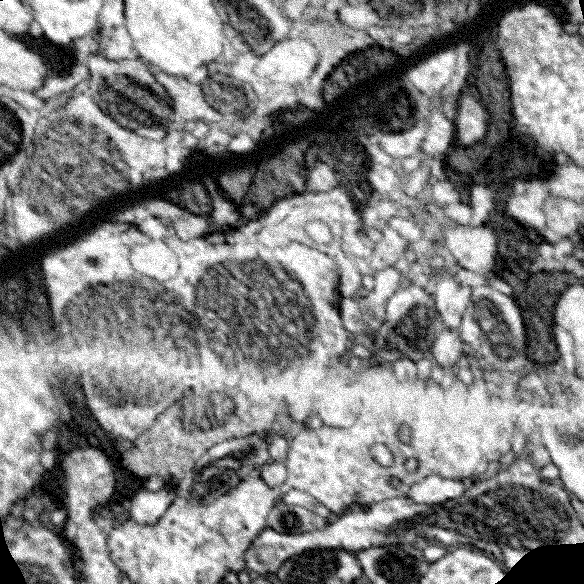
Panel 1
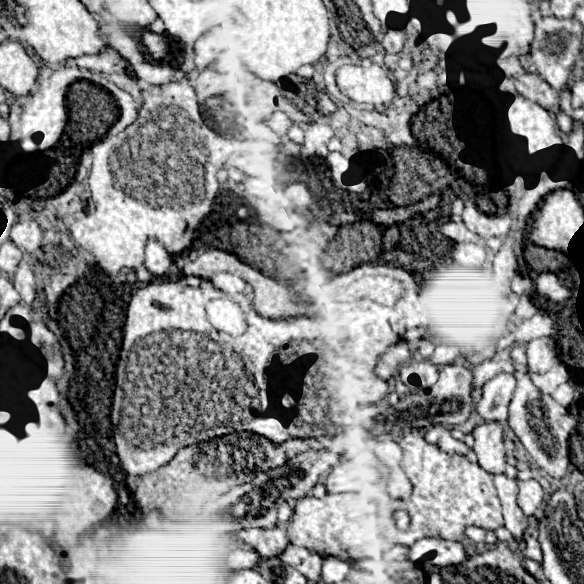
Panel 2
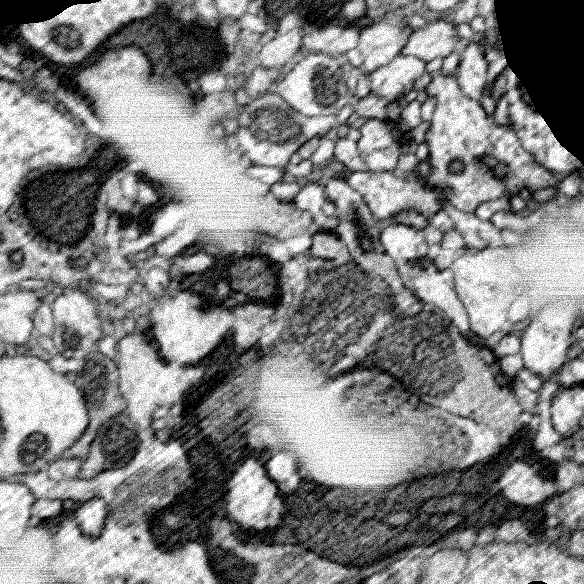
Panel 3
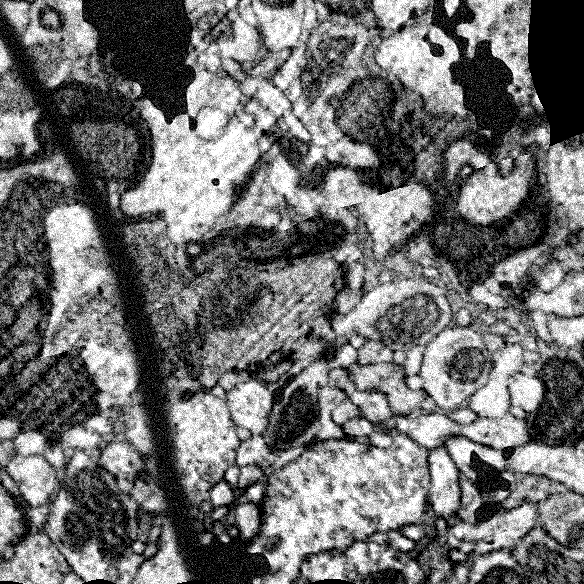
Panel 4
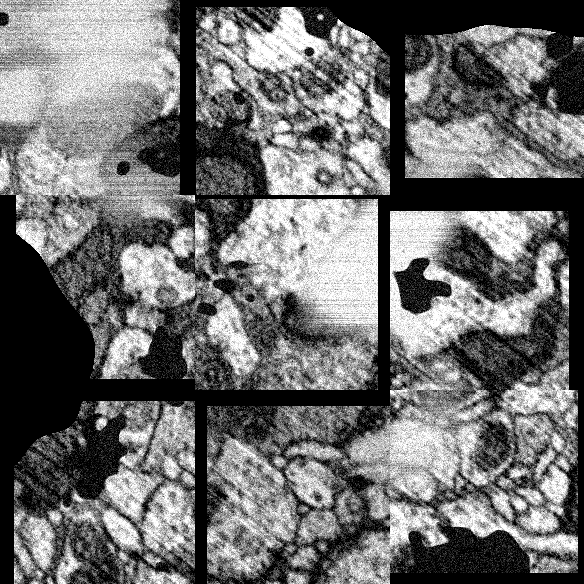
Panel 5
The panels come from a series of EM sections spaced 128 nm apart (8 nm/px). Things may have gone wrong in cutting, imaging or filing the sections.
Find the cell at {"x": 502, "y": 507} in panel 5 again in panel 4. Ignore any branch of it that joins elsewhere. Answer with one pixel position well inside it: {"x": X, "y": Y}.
{"x": 464, "y": 415}

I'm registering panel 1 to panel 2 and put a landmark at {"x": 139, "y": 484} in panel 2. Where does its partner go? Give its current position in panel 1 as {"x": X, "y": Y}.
{"x": 128, "y": 455}

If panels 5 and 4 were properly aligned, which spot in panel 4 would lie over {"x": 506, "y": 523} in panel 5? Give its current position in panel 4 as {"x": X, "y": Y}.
{"x": 483, "y": 443}

